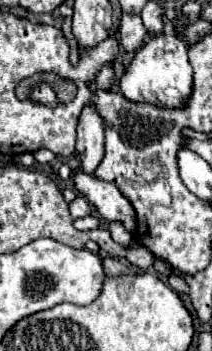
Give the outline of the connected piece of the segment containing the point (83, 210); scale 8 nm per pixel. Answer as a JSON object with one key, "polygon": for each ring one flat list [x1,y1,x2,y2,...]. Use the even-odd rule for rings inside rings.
{"polygon":[[77,196,69,206,71,206,71,216,73,218,83,218,83,216,89,216,93,212,91,204,83,196]]}

